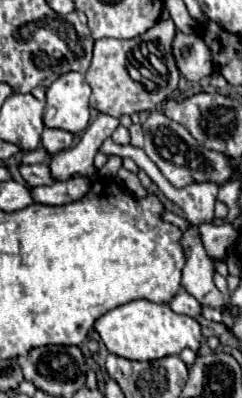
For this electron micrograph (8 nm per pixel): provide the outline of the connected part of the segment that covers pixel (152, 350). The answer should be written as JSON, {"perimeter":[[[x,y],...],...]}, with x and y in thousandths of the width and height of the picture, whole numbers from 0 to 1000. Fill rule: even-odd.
{"perimeter":[[[570,751],[521,766],[496,766],[413,802],[397,802],[388,827],[405,832],[413,852],[430,857],[438,877],[488,897],[554,902],[554,907],[636,907],[686,892],[736,892],[760,872],[818,882],[826,872],[826,817],[810,802],[719,786],[694,766],[653,766],[636,756]]]}

